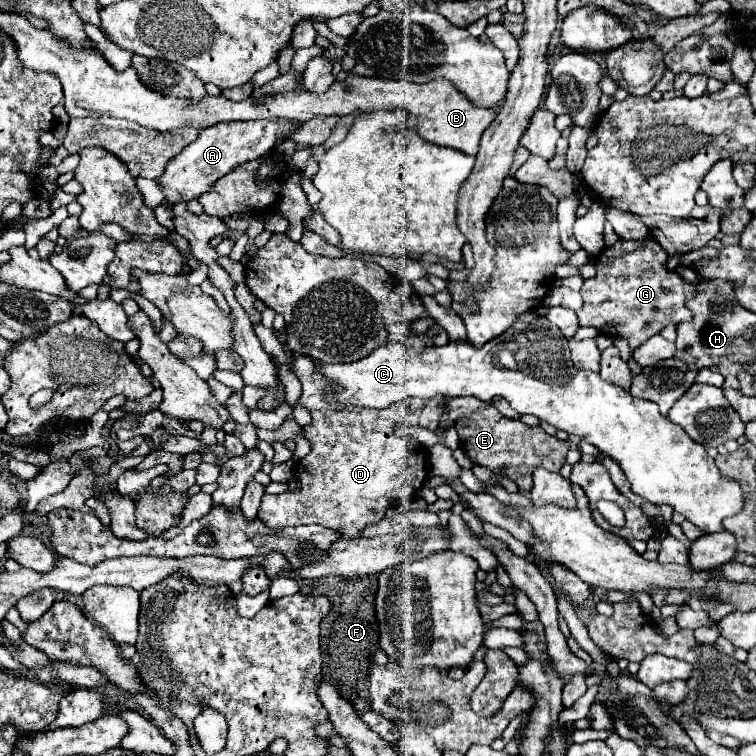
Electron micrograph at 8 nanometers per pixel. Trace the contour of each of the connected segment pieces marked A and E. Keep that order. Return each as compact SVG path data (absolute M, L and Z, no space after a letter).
M261 119L261 121L235 121L235 123L215 123L213 127L201 129L199 137L181 151L171 163L159 183L163 187L163 195L167 201L189 201L193 197L209 191L211 183L227 171L233 171L239 163L247 163L271 153L277 145L287 141L301 125L291 119Z
M493 405L471 413L463 413L455 421L455 429L461 439L461 449L469 455L469 459L475 465L483 465L493 473L503 471L509 479L513 479L519 485L521 491L531 491L531 473L537 467L559 471L569 451L567 441L559 441L557 437L547 435L541 427L529 427L519 419L507 419L499 415L499 411L495 411Z

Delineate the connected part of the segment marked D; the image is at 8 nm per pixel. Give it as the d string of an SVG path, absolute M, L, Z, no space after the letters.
M293 355L293 367L295 375L299 377L303 385L301 403L309 409L313 423L303 427L307 439L311 441L311 451L307 457L295 463L295 477L301 487L281 493L281 495L263 495L259 515L257 519L263 521L263 525L271 531L283 531L285 527L293 525L309 525L317 523L323 527L329 527L339 533L343 541L357 539L361 531L385 517L385 511L397 504L397 497L403 495L416 495L424 480L427 479L427 461L425 451L419 451L419 445L409 441L407 437L397 437L395 427L399 427L401 421L417 421L413 415L423 415L421 423L427 423L425 415L435 415L435 423L441 419L441 403L443 399L403 399L391 407L385 409L367 409L367 407L345 407L345 409L331 409L331 405L325 401L325 391L329 389L329 381L319 375L313 367L313 359L307 355Z

